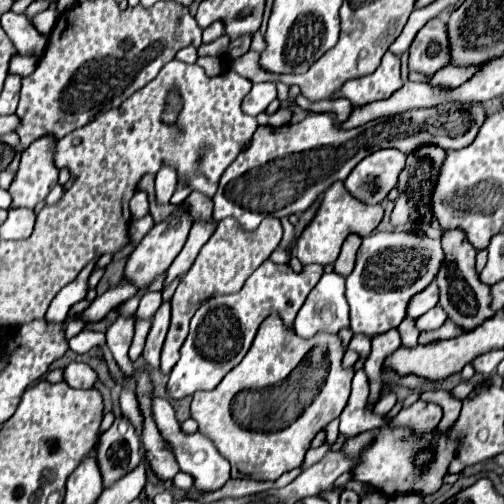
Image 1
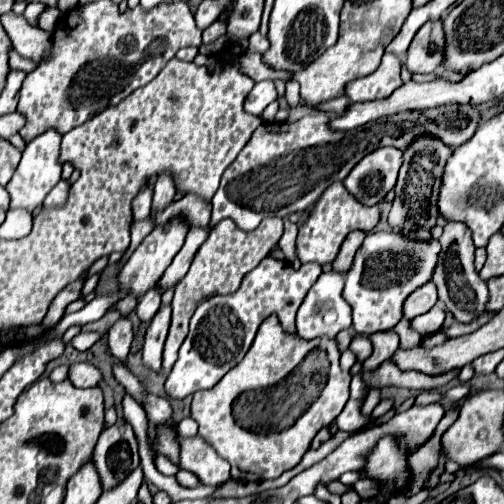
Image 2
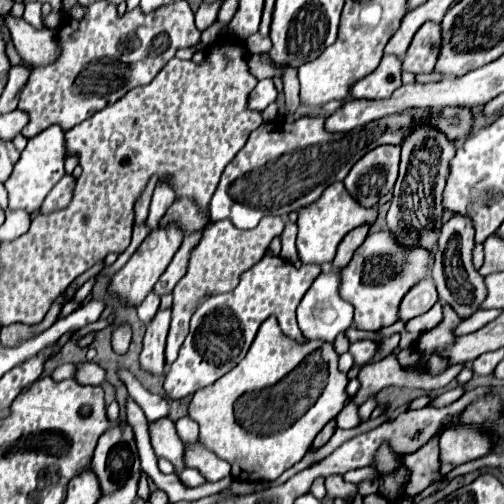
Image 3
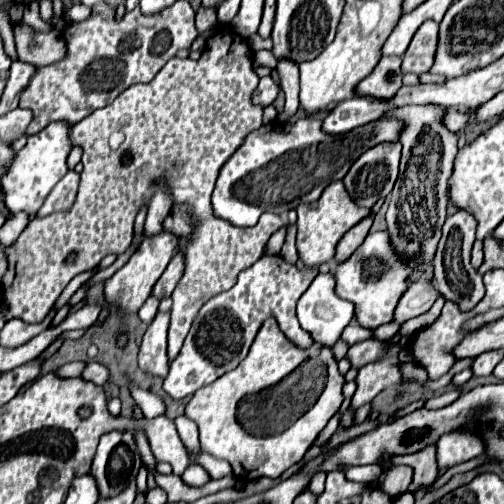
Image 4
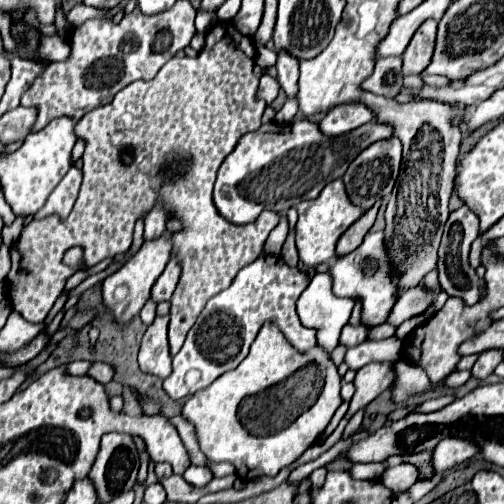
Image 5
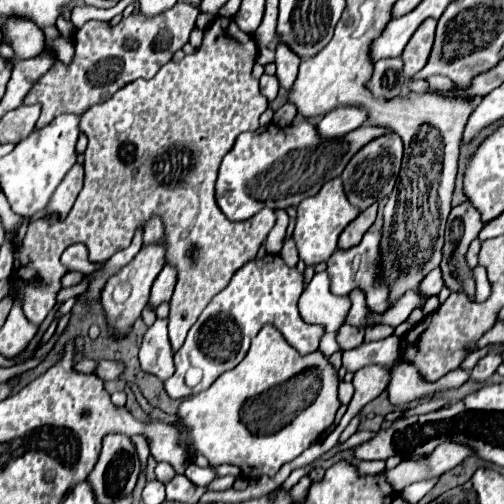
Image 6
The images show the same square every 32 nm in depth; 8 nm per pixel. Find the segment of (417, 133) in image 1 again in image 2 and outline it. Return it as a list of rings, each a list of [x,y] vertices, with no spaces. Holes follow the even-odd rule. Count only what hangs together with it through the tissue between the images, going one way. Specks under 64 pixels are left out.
[[[446,104],[430,110],[410,110],[400,112],[396,116],[386,116],[374,122],[368,122],[354,130],[332,130],[328,124],[328,114],[316,112],[310,116],[304,116],[298,122],[284,122],[284,124],[260,124],[256,132],[252,134],[252,140],[246,144],[246,148],[240,152],[240,156],[226,168],[220,188],[212,198],[212,220],[210,224],[218,224],[224,218],[236,220],[236,224],[244,230],[254,230],[264,220],[264,216],[278,216],[284,218],[292,212],[306,212],[316,200],[322,196],[322,192],[336,180],[344,180],[350,170],[370,152],[374,152],[378,146],[394,146],[398,150],[406,150],[414,140],[420,136],[432,136],[442,140],[450,148],[458,148],[466,144],[476,128],[480,124],[480,110],[472,104]]]

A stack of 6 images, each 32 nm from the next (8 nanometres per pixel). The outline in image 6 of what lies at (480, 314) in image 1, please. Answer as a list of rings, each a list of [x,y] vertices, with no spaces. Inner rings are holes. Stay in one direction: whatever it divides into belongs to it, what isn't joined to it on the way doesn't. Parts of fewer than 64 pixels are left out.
[[[468,202],[452,208],[446,222],[440,270],[444,286],[450,292],[464,292],[470,300],[476,298],[476,280],[466,264],[466,252],[480,230],[480,214]]]

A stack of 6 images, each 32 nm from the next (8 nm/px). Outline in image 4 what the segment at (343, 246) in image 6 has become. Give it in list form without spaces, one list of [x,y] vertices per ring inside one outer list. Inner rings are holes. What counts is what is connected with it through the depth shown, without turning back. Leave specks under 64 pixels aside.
[[[380,198],[372,207],[370,218],[368,218],[368,220],[362,220],[360,224],[356,224],[356,228],[350,228],[350,230],[344,234],[344,238],[340,240],[340,244],[338,244],[338,248],[336,248],[336,256],[334,256],[334,262],[336,262],[336,264],[346,262],[346,260],[352,256],[352,252],[364,242],[364,238],[366,238],[366,234],[368,234],[368,230],[370,230],[370,226],[372,226],[372,220],[374,220],[383,202],[384,198]]]

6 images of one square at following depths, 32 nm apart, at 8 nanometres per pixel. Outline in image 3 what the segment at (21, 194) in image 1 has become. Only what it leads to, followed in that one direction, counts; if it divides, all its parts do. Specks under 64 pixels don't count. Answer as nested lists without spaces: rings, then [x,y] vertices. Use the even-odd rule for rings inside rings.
[[[58,126],[46,128],[38,136],[28,140],[28,146],[22,150],[22,156],[12,172],[12,176],[6,180],[6,190],[10,198],[10,210],[26,210],[36,212],[48,192],[58,184],[58,180],[64,176],[64,132]]]

